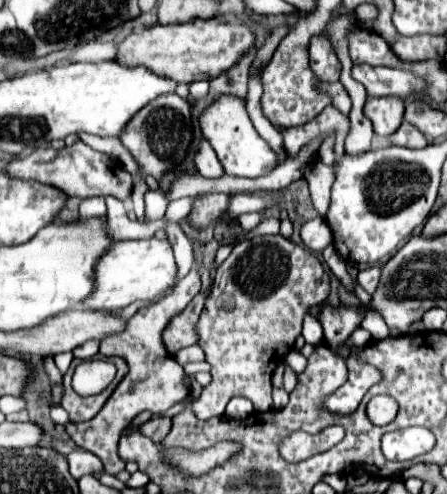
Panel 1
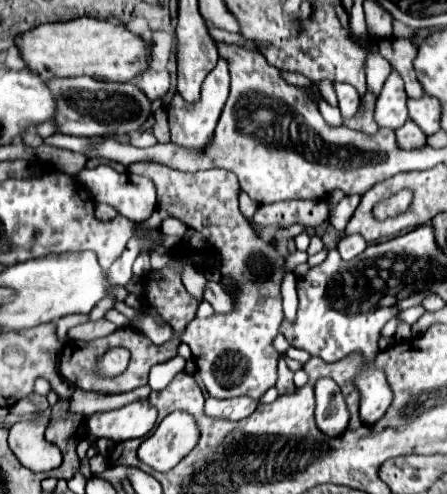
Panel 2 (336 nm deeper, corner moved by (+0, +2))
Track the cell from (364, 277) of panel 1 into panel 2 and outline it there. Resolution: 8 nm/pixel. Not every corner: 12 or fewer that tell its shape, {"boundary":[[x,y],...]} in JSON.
{"boundary":[[361,234],[343,236],[337,250],[343,260],[359,256],[367,248]]}

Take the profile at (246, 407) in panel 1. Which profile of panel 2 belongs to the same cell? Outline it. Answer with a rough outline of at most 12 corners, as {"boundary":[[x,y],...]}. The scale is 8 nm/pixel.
{"boundary":[[247,396],[207,398],[213,418],[243,420],[259,400]]}

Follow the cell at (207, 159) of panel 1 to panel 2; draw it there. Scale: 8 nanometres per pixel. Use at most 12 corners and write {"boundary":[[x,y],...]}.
{"boundary":[[225,60],[205,78],[201,98],[179,92],[167,108],[171,142],[203,148],[229,92]]}

